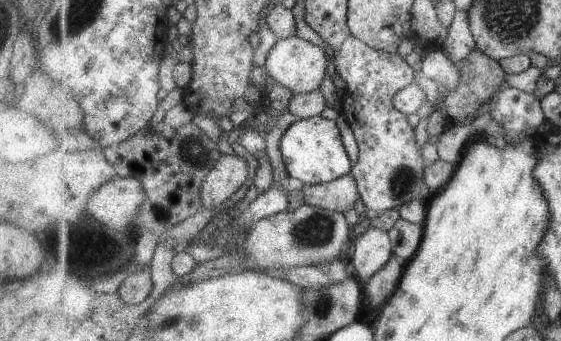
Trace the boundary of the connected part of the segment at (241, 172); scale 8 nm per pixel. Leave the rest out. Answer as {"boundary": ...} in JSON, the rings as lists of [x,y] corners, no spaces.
{"boundary":[[[221,154],[214,170],[207,175],[203,183],[203,205],[202,208],[213,209],[223,205],[225,201],[235,195],[249,177],[247,157],[243,155]]]}

